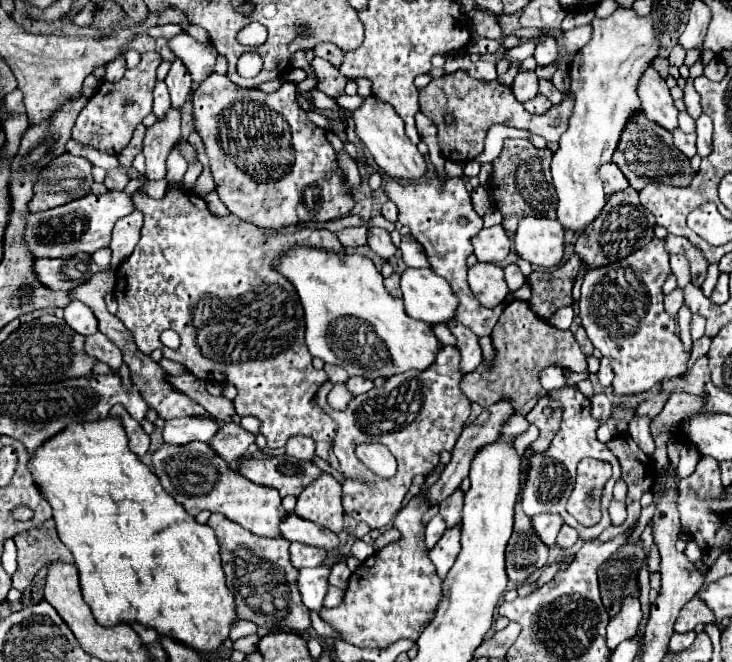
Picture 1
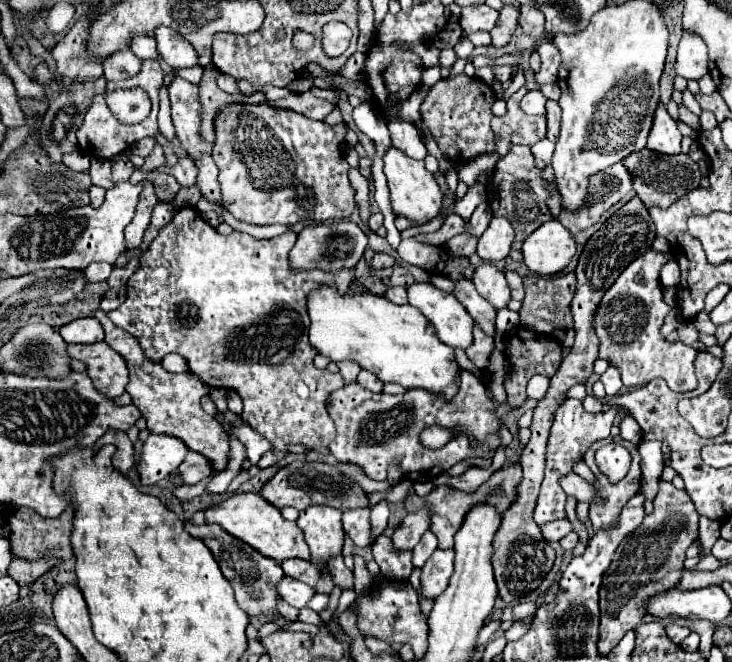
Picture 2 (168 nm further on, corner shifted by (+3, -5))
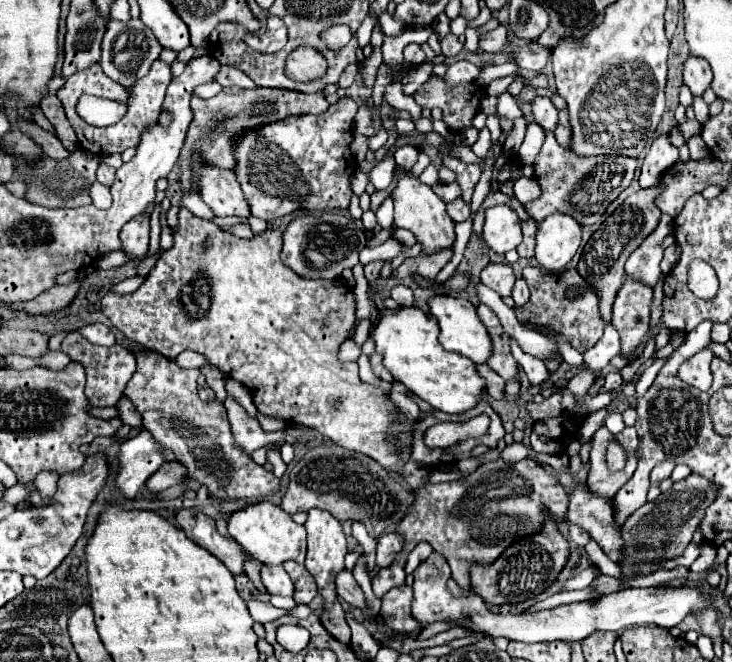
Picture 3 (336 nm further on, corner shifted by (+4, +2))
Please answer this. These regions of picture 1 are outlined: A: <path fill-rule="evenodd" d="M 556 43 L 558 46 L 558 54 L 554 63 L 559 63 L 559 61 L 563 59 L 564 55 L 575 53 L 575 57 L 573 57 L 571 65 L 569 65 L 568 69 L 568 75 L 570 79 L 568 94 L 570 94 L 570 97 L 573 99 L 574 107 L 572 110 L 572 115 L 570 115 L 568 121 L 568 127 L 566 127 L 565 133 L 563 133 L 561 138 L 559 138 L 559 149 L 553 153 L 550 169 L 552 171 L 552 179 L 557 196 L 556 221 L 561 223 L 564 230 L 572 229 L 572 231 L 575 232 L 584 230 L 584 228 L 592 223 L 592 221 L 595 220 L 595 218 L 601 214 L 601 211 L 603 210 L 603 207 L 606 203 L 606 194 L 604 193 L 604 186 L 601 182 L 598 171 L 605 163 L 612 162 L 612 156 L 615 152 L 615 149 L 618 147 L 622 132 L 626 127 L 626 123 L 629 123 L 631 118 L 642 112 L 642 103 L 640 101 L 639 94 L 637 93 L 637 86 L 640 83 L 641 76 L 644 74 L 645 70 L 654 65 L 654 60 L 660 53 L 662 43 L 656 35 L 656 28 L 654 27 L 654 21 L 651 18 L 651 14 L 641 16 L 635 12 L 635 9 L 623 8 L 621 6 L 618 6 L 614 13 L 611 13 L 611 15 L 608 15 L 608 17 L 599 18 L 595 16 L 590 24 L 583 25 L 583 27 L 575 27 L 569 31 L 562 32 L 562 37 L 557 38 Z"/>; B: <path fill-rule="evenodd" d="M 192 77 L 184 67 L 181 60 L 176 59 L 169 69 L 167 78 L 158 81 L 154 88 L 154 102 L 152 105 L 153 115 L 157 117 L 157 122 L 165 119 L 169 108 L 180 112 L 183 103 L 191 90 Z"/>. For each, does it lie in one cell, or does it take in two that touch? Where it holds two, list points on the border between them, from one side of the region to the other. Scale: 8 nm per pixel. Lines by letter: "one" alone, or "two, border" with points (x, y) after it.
A: two, border (590, 24), (591, 33), (589, 40), (575, 53)
B: two, border (164, 80), (169, 94), (172, 107)

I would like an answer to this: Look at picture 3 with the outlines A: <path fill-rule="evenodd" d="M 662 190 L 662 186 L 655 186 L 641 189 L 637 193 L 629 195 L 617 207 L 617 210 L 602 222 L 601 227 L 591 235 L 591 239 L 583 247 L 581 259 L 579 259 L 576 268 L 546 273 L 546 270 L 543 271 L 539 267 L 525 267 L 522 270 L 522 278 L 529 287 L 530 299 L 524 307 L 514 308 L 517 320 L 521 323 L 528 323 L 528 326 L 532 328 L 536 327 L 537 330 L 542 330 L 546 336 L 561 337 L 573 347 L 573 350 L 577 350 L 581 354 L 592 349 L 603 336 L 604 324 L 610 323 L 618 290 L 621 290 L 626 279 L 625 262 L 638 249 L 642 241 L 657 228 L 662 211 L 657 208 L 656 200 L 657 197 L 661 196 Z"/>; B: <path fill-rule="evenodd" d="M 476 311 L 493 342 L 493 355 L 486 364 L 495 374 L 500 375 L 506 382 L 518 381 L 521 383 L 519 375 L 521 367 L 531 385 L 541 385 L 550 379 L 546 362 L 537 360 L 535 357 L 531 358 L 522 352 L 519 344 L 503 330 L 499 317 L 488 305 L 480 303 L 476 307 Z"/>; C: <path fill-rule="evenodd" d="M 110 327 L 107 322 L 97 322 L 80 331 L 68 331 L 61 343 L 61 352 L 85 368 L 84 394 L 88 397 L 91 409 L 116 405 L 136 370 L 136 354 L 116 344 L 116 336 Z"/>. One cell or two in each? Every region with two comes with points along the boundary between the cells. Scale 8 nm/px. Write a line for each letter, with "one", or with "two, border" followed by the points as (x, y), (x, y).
A: two, border (576, 268), (599, 296), (599, 312), (604, 323)
B: two, border (512, 340), (510, 342), (510, 352), (520, 366)
C: two, border (78, 331), (91, 342), (101, 345), (116, 344)

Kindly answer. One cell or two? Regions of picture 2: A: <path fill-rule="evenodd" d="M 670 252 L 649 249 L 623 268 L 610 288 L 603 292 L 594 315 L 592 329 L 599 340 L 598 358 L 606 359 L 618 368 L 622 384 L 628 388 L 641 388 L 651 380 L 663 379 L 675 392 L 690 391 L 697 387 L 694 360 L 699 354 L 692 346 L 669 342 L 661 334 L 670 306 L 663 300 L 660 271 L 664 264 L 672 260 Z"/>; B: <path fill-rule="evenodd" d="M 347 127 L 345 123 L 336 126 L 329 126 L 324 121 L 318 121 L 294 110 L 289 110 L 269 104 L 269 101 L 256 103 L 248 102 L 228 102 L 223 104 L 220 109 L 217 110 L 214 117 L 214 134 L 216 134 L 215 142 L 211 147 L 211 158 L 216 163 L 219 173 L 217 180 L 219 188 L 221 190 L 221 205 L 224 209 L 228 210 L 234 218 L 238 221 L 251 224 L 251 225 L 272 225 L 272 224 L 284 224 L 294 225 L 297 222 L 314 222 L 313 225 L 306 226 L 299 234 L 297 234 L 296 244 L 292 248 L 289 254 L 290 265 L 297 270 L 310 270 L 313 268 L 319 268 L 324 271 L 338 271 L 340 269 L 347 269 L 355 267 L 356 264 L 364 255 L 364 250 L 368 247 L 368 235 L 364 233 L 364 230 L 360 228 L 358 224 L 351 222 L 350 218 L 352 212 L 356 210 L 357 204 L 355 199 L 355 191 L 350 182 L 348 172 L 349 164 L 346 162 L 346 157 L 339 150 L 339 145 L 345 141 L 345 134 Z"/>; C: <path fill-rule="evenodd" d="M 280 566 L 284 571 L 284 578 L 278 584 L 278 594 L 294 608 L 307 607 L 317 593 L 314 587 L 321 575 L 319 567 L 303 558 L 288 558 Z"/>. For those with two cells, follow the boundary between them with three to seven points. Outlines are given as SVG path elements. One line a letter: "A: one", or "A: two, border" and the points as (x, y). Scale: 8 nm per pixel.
A: one
B: two, border (347, 219), (325, 220), (314, 223)
C: two, border (284, 575), (300, 579), (313, 587)

